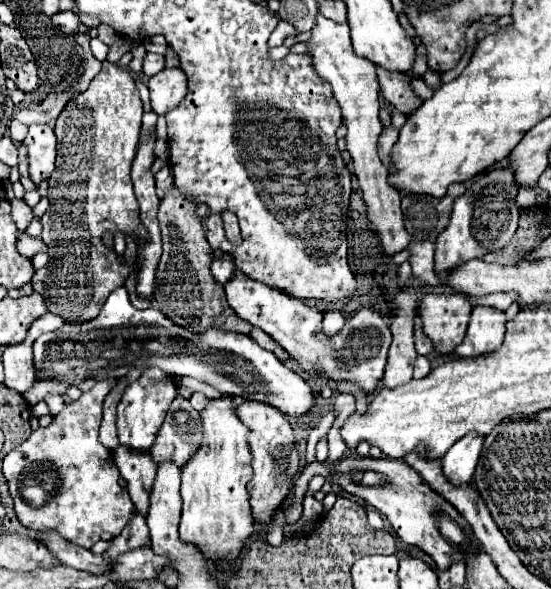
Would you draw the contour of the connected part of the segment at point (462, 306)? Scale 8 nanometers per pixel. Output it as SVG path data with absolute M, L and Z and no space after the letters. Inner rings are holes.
M458 292L426 294L420 300L418 314L422 318L424 334L434 340L436 352L450 354L464 340L470 312L470 298Z

